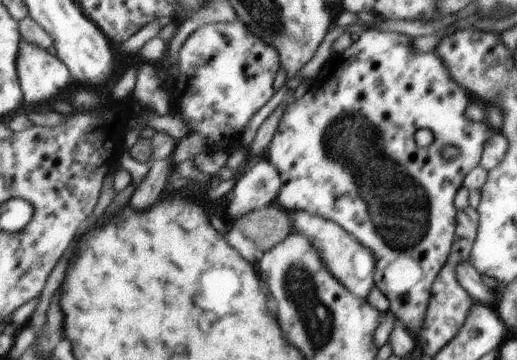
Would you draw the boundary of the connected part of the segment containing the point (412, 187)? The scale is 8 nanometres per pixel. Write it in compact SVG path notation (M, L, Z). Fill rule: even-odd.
M375 27L368 28L361 32L359 39L353 41L347 49L339 54L332 52L325 61L325 66L321 67L321 71L311 80L311 85L307 91L300 93L300 96L284 107L281 119L277 123L277 129L275 129L267 148L269 163L277 169L279 177L281 177L281 187L273 203L285 211L289 209L291 211L305 211L309 215L318 215L327 221L333 221L342 226L347 233L353 235L363 247L367 247L374 254L375 259L375 289L380 290L387 297L387 301L389 301L388 311L393 313L396 321L401 321L407 327L407 331L413 337L417 337L422 329L423 317L426 316L426 309L429 307L430 293L435 277L438 276L443 265L446 264L447 257L450 256L455 233L453 199L457 193L457 187L461 185L465 173L479 163L479 149L489 135L485 123L473 123L473 121L467 121L463 117L463 107L467 105L467 95L463 89L457 87L457 83L453 83L447 77L448 72L445 67L443 59L434 50L420 54L413 53L411 37L408 35L392 31L379 31ZM418 129L428 129L433 134L433 141L427 147L415 145L413 135ZM449 143L457 149L457 155L451 161L449 159L445 161L441 157L441 147L449 145Z

